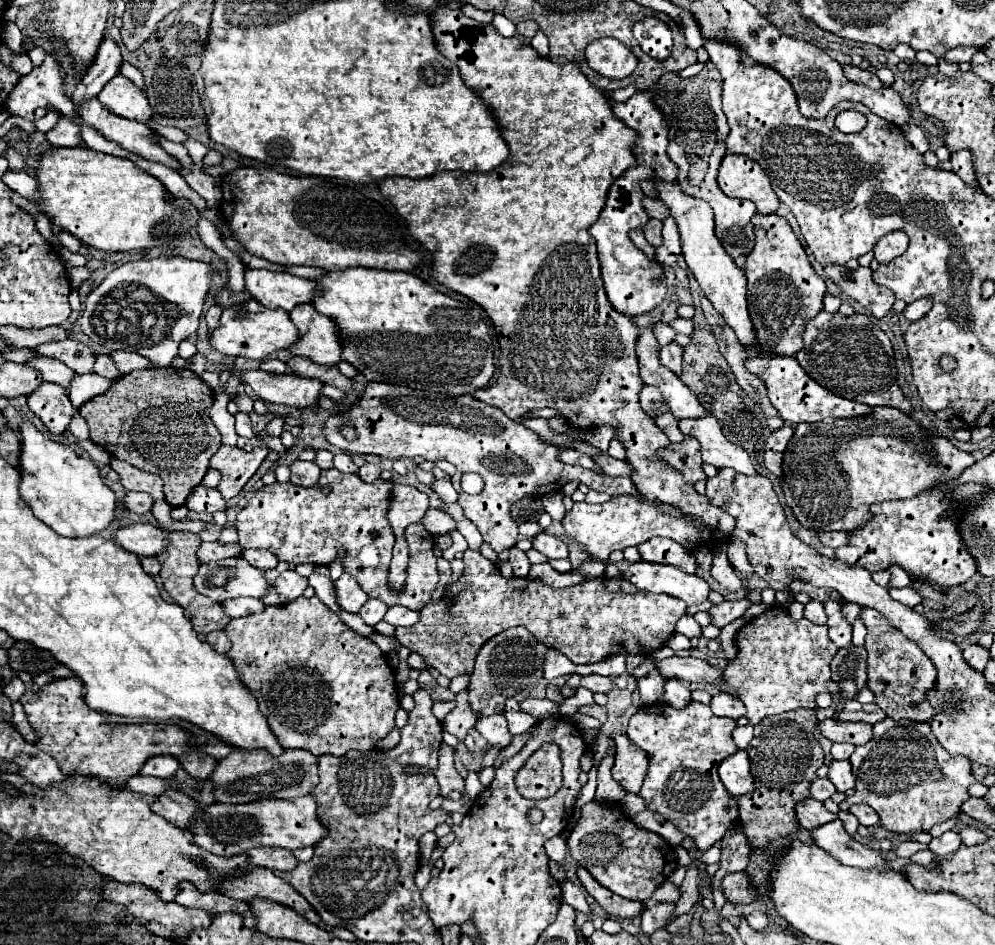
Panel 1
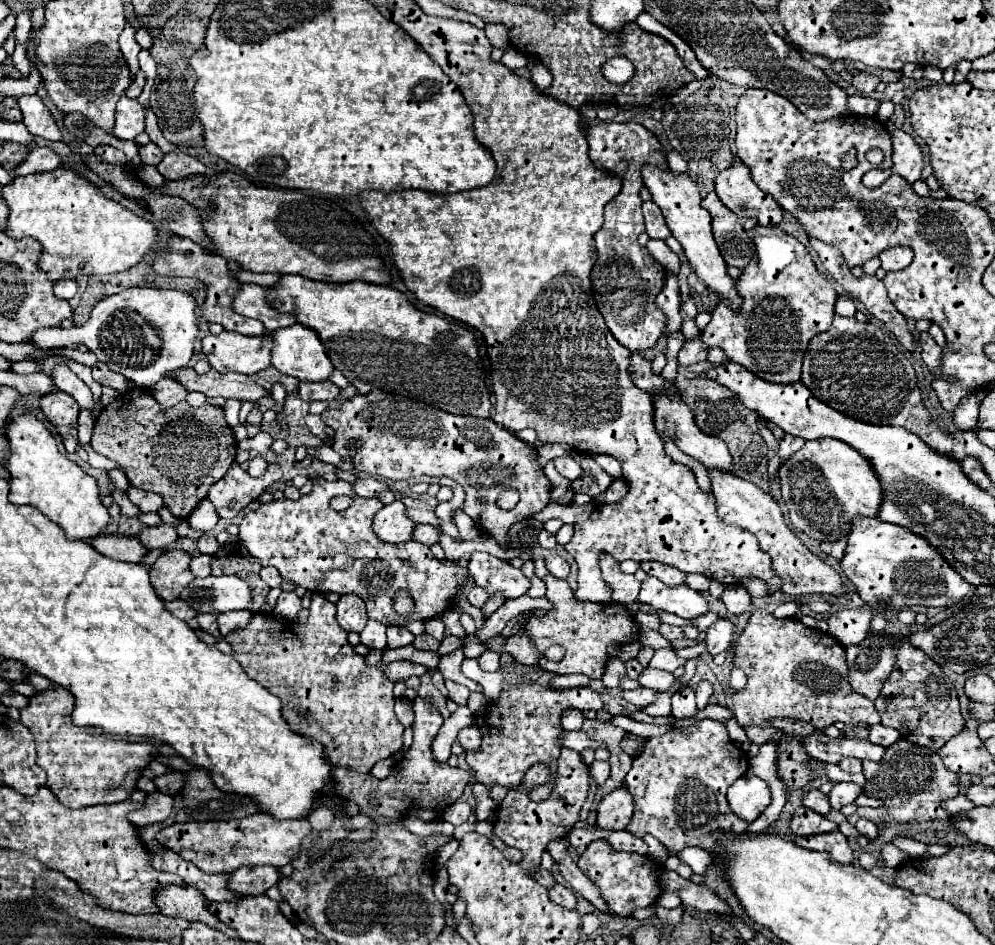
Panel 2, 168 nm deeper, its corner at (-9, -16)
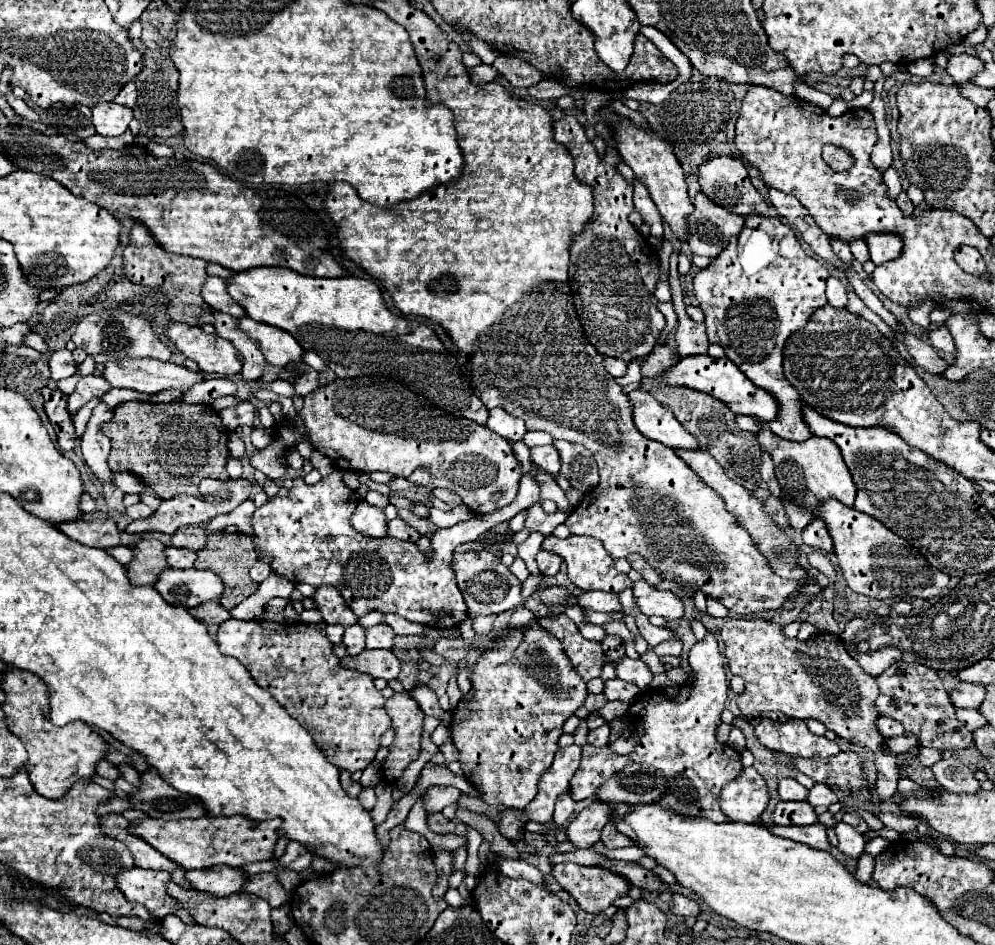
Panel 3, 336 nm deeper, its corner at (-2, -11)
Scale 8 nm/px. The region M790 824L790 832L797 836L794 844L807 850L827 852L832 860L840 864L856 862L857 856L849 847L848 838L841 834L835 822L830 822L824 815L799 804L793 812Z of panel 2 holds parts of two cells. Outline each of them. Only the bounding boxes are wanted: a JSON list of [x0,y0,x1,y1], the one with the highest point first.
[[790,804,838,837],[795,829,856,864]]

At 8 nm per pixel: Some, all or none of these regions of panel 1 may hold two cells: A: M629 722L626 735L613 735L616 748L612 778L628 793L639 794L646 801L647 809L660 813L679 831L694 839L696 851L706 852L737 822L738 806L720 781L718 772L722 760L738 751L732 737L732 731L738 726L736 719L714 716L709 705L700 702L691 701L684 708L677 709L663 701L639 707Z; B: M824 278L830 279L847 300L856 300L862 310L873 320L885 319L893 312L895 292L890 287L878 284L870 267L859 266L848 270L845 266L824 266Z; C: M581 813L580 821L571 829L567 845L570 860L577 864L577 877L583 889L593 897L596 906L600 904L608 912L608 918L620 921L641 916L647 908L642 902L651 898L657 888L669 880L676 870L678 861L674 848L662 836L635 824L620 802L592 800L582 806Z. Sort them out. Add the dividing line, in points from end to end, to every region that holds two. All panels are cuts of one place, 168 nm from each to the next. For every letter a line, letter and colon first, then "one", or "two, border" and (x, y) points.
A: two, border (626, 734), (649, 757), (647, 771), (638, 792)
B: one
C: two, border (577, 865), (579, 864), (583, 867), (602, 886), (607, 887), (615, 894), (641, 902)

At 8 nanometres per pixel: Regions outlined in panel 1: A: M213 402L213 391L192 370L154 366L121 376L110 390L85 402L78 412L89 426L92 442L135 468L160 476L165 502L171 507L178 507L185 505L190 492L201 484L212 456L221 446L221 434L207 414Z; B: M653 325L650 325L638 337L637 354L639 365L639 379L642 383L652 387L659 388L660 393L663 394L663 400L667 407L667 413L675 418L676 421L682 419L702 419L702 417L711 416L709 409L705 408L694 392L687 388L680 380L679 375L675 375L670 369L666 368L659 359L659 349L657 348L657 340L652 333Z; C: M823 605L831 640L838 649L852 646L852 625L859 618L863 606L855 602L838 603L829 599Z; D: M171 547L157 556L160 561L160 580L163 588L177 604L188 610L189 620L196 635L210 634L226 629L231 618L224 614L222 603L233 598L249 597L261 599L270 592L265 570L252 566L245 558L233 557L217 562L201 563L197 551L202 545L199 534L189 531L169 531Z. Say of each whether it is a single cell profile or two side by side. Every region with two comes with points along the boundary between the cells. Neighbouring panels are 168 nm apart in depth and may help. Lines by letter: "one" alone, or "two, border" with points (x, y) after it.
A: one
B: one
C: two, border (844, 602), (840, 606), (840, 611), (850, 626)
D: two, border (201, 563), (193, 577), (193, 585), (203, 595), (221, 603)

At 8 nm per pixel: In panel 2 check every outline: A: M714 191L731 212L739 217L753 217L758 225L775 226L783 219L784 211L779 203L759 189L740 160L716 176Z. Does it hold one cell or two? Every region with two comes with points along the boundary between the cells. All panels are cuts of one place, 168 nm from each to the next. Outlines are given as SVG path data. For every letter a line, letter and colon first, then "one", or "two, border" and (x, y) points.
A: one

